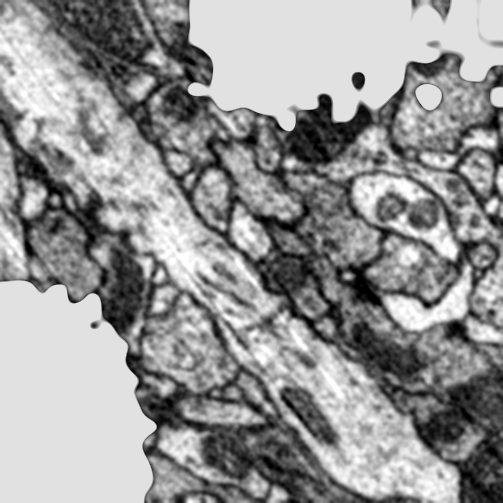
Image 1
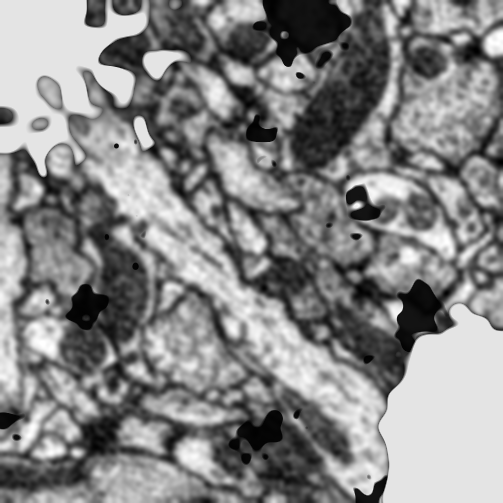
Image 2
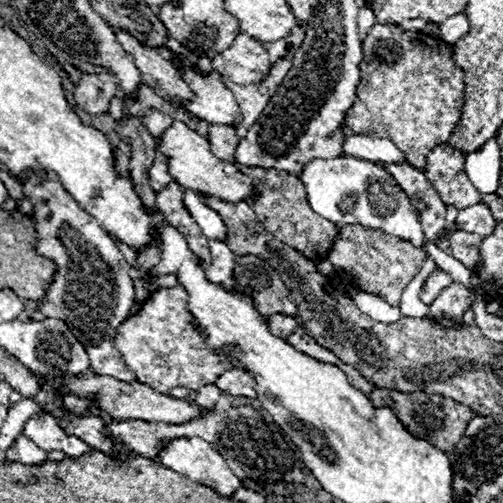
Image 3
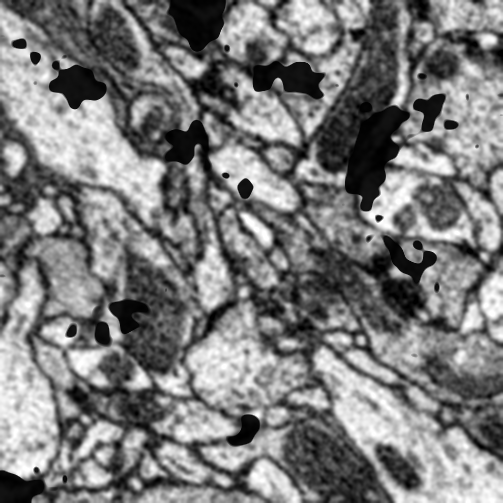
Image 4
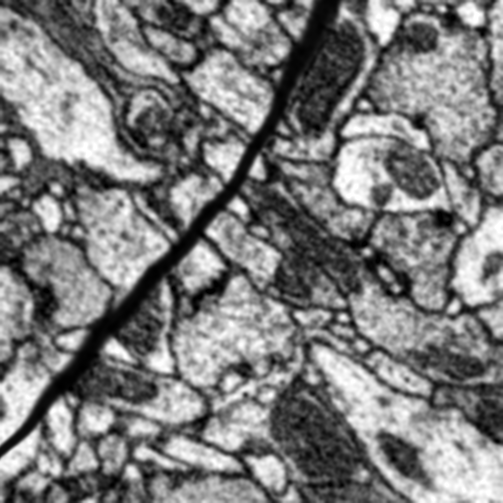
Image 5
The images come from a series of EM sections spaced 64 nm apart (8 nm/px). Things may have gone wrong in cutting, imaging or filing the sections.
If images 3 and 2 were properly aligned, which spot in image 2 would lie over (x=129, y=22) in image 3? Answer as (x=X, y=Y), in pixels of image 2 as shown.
(x=170, y=24)

